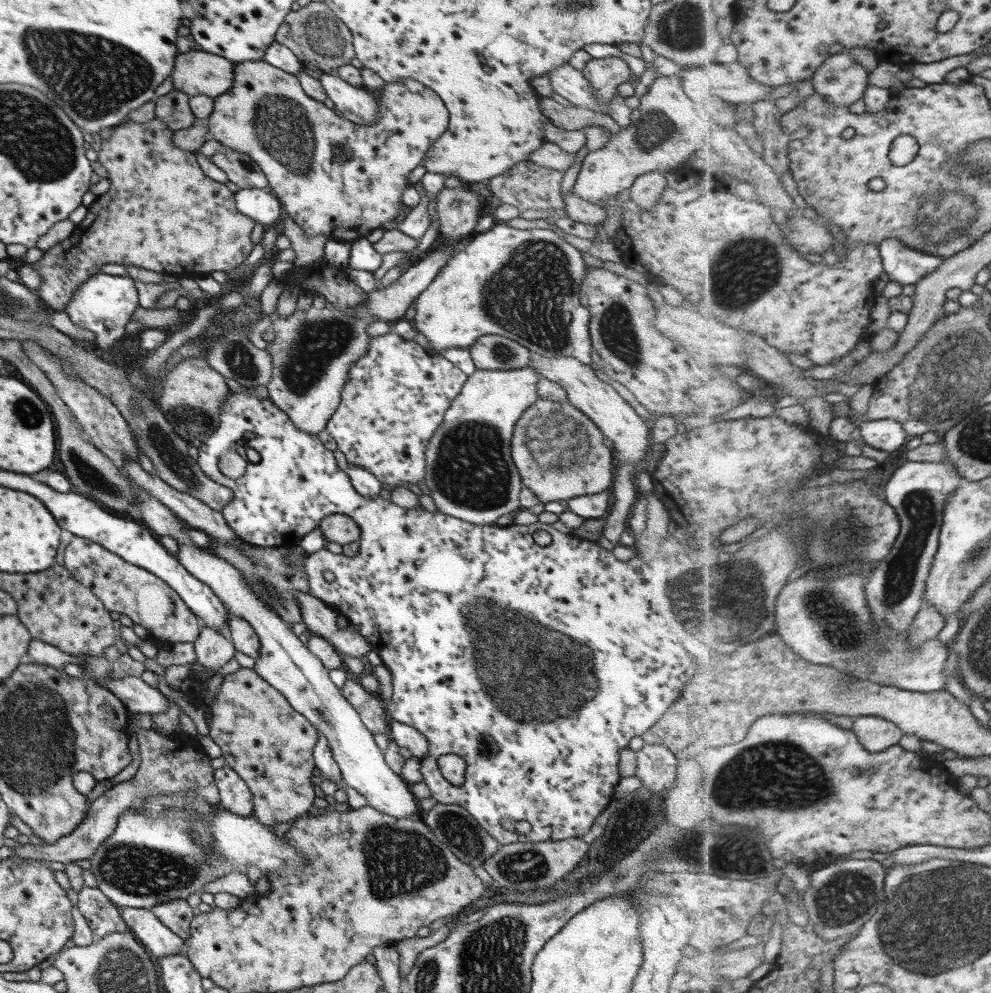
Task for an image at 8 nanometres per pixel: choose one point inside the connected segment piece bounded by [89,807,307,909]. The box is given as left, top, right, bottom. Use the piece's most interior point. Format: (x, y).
(147, 861)

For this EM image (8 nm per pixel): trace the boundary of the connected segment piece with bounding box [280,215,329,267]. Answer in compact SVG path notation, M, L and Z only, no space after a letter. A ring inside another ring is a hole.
M287 215L282 216L280 234L288 237L291 248L296 254L294 267L307 267L323 260L324 245L328 242L327 236L306 236L305 230Z

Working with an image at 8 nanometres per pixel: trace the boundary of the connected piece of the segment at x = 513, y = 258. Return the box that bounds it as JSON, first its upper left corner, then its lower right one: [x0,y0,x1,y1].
[413,222,593,364]

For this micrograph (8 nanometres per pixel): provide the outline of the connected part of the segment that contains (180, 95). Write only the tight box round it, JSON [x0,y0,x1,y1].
[155,88,198,131]

